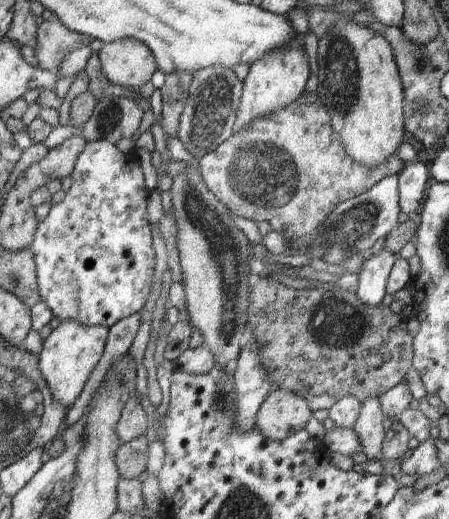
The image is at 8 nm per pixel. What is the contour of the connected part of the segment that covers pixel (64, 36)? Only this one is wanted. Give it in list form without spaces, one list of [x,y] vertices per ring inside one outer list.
[[[58,19],[44,20],[38,24],[37,42],[34,46],[34,53],[41,69],[56,72],[60,60],[65,58],[67,53],[77,49],[89,47],[93,41],[91,37],[69,30]]]

